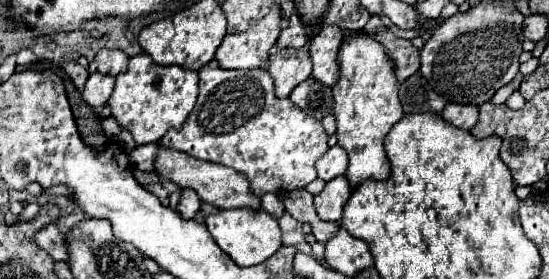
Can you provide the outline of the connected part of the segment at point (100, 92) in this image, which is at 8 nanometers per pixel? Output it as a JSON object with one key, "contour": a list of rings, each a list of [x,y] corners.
{"contour":[[[93,72],[85,84],[85,90],[83,90],[83,100],[89,104],[89,106],[103,106],[111,92],[113,92],[113,86],[115,86],[115,78],[109,76],[109,74],[101,74],[101,72]]]}

